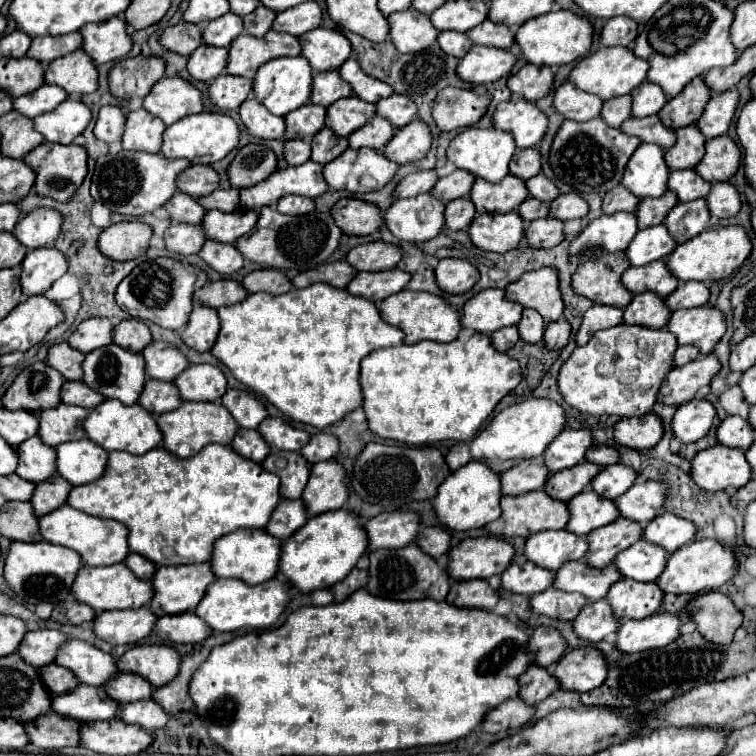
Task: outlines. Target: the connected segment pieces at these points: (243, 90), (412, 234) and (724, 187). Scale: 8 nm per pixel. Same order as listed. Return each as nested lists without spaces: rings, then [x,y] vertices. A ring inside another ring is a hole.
[[[221,74],[209,84],[209,98],[213,104],[217,104],[221,110],[235,110],[249,98],[253,90],[253,80],[243,76],[231,76]]]
[[[431,194],[397,198],[385,212],[385,224],[399,240],[427,242],[441,232],[445,224],[443,212],[445,202]]]
[[[715,182],[707,196],[709,212],[717,218],[731,218],[741,210],[741,194],[731,182]]]

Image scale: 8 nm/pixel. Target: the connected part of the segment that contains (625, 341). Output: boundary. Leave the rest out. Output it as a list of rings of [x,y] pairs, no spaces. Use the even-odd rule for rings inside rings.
[[[619,324],[599,330],[585,344],[575,348],[559,372],[559,392],[567,404],[583,414],[601,416],[611,410],[651,410],[663,378],[673,368],[677,338],[669,330]]]

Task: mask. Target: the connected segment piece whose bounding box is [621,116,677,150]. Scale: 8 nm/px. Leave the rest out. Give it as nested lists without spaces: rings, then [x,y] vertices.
[[[647,116],[647,118],[629,118],[621,126],[623,132],[631,136],[639,136],[643,142],[653,142],[663,146],[665,150],[675,144],[675,130],[667,128],[659,116]]]

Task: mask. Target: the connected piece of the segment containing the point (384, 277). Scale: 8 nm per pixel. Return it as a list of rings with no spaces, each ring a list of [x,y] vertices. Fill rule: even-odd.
[[[399,268],[383,270],[383,272],[359,272],[349,282],[347,290],[355,296],[363,296],[373,302],[381,302],[387,296],[401,292],[409,280],[411,280],[411,274]]]

